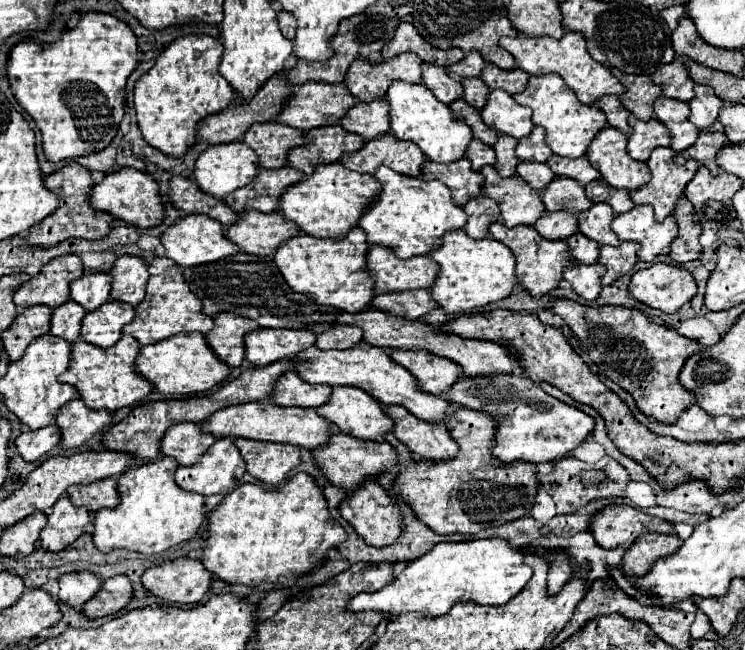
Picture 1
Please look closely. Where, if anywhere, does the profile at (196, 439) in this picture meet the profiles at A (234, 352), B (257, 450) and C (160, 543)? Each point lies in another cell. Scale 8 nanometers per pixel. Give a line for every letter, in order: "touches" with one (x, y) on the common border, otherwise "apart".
A: apart
B: apart
C: touches (172, 458)

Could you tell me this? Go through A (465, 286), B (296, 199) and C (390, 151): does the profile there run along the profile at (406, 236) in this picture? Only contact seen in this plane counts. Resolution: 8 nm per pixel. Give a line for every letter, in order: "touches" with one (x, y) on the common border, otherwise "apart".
A: touches (442, 237)
B: touches (374, 199)
C: touches (396, 171)

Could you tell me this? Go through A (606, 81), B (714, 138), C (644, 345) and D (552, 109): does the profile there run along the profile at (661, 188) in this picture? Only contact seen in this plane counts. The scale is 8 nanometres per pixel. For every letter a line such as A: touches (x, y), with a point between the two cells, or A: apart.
A: apart
B: touches (686, 161)
C: apart
D: apart

